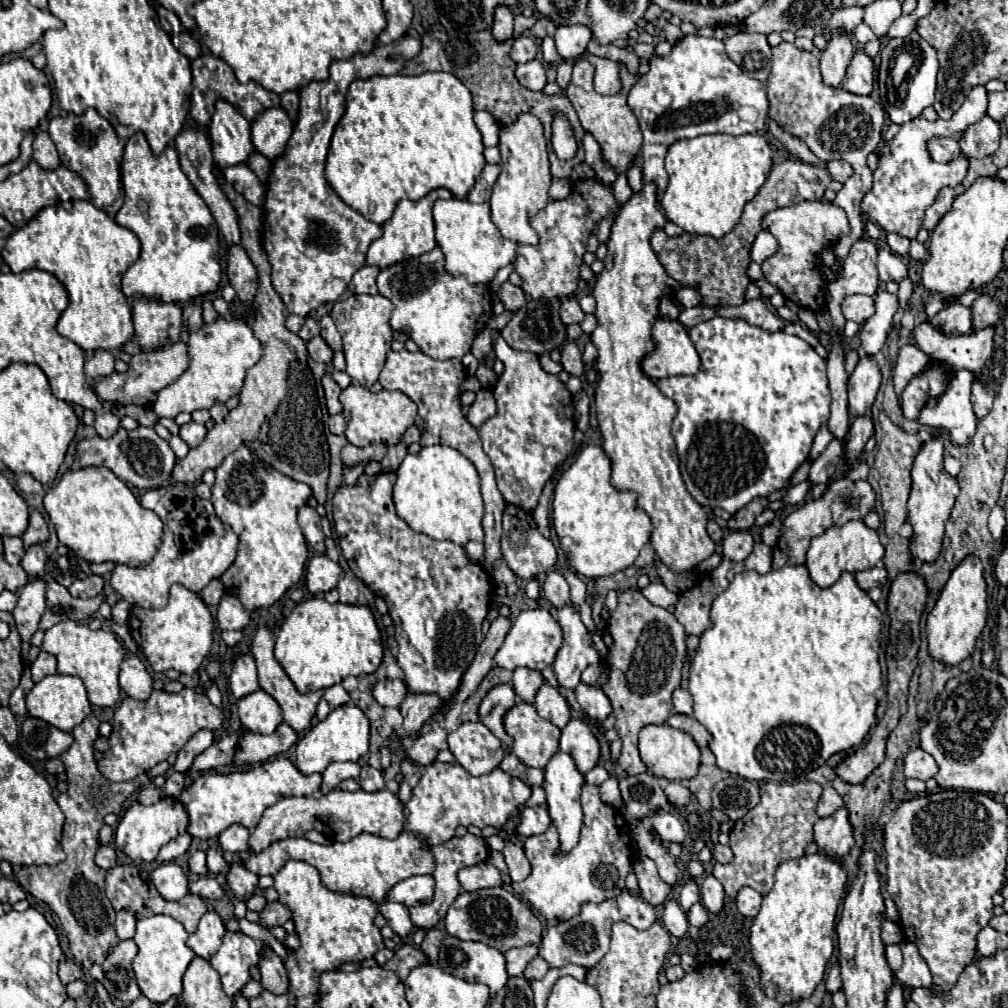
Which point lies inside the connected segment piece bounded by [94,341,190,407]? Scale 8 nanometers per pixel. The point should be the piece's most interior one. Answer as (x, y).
(148, 373)

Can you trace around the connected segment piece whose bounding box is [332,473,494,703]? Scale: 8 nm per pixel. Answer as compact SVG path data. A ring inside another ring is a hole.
M380 473L374 481L370 481L366 475L360 477L358 485L356 487L340 487L338 493L334 495L334 529L336 529L336 535L338 535L338 541L340 541L340 547L342 547L342 553L350 565L350 569L354 571L354 575L358 579L362 579L368 589L372 589L376 595L380 595L386 605L388 605L388 615L392 617L392 623L394 623L394 639L398 641L398 655L396 655L396 661L400 665L400 669L404 671L404 683L408 687L410 693L436 693L442 703L448 703L454 693L458 691L458 685L462 681L462 675L464 671L468 669L468 665L472 663L474 655L476 655L476 649L482 641L482 621L486 619L486 613L488 613L488 607L490 607L490 599L492 599L492 593L494 593L494 583L492 579L488 577L488 573L478 567L476 563L472 563L466 553L464 553L464 547L452 543L452 541L436 541L436 539L430 539L428 535L422 535L422 533L416 533L408 527L408 523L404 523L404 519L400 519L396 515L396 509L394 509L394 501L392 501L392 487L394 487L394 481L396 481L396 473Z

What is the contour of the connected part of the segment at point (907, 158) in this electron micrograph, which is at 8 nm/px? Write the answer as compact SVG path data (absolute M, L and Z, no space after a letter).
M982 85L972 87L962 107L948 119L948 123L942 123L942 119L926 121L922 115L904 123L894 139L886 141L878 151L878 169L872 173L872 189L862 197L860 209L866 213L876 225L884 229L884 233L898 233L906 239L916 239L916 233L922 225L922 217L926 207L930 207L936 201L936 195L942 187L956 187L966 177L966 169L944 169L944 165L932 161L928 155L928 141L934 137L950 137L960 139L962 133L976 121L980 121L986 115L988 99L986 89Z

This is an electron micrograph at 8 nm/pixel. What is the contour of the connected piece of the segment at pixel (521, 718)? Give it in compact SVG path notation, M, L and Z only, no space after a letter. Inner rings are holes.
M516 703L506 713L504 727L514 739L512 753L528 767L544 769L558 751L560 729L548 719L542 719L530 703Z

